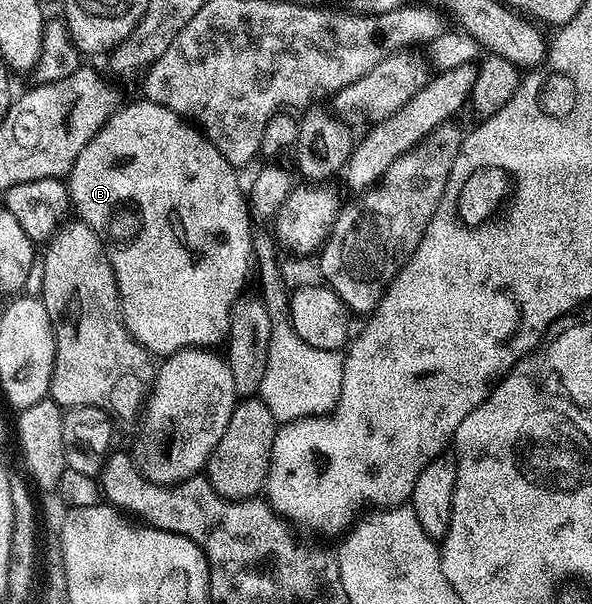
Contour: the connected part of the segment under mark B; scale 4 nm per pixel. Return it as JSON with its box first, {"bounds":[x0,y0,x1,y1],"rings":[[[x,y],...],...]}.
{"bounds":[66,98,254,358],"rings":[[[140,98],[137,104],[126,104],[117,107],[116,113],[103,124],[98,134],[94,134],[94,138],[85,146],[82,154],[78,154],[71,172],[66,177],[71,207],[79,219],[96,231],[104,244],[120,295],[120,319],[128,327],[128,333],[148,353],[163,358],[183,348],[215,349],[215,344],[225,343],[231,322],[232,305],[241,299],[240,291],[243,290],[248,275],[252,276],[254,272],[251,244],[254,217],[246,199],[245,189],[244,192],[240,189],[240,180],[236,177],[237,169],[233,164],[226,162],[226,158],[205,138],[204,133],[184,117],[166,110],[166,106],[158,106],[147,98]]]}

